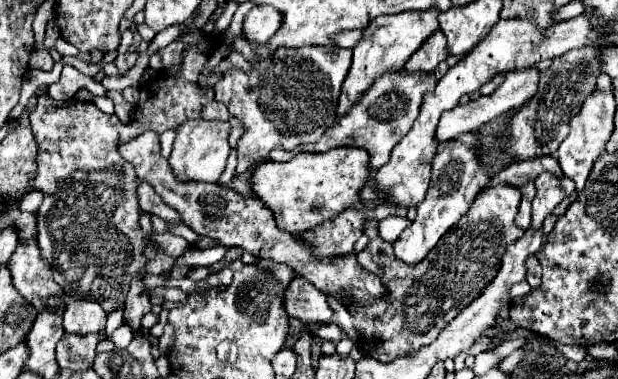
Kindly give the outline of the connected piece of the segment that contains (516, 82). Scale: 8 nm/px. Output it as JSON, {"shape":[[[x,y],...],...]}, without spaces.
{"shape":[[[531,67],[531,69],[511,69],[505,73],[505,81],[487,97],[479,97],[477,101],[469,101],[467,105],[457,105],[455,109],[451,111],[445,111],[437,123],[437,131],[435,131],[435,137],[439,143],[443,141],[449,141],[461,133],[469,133],[469,131],[475,131],[479,129],[483,123],[491,121],[493,117],[499,117],[511,109],[517,109],[521,107],[523,103],[527,103],[535,93],[537,93],[537,87],[539,87],[539,69],[537,67]]]}

